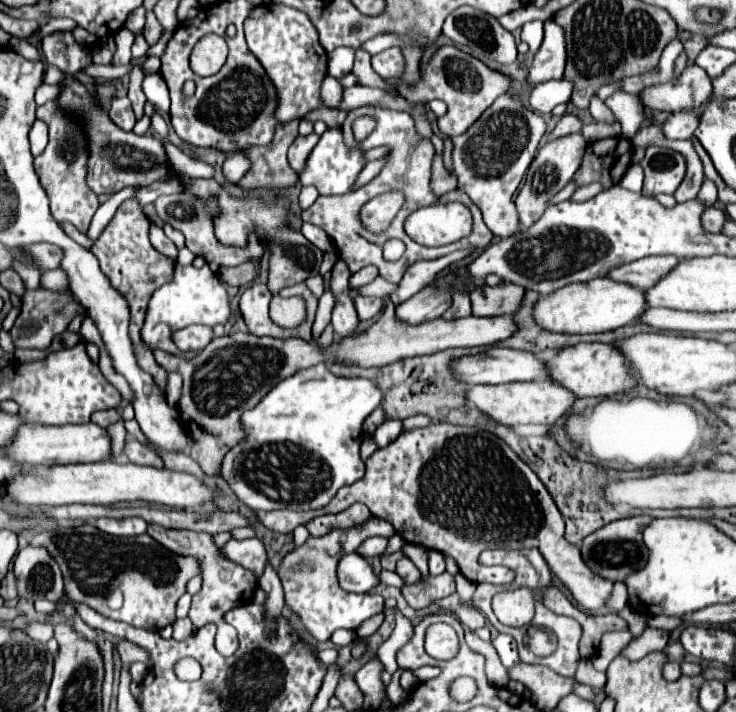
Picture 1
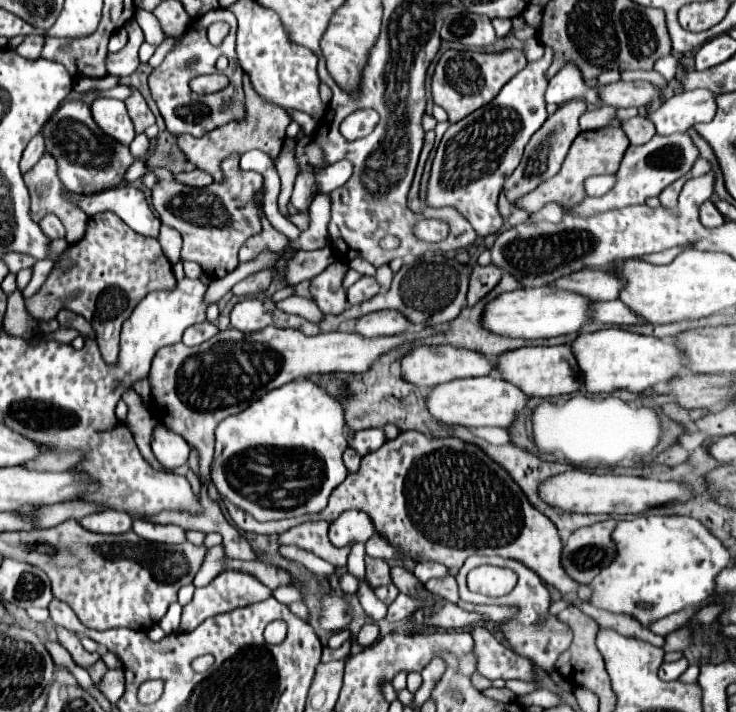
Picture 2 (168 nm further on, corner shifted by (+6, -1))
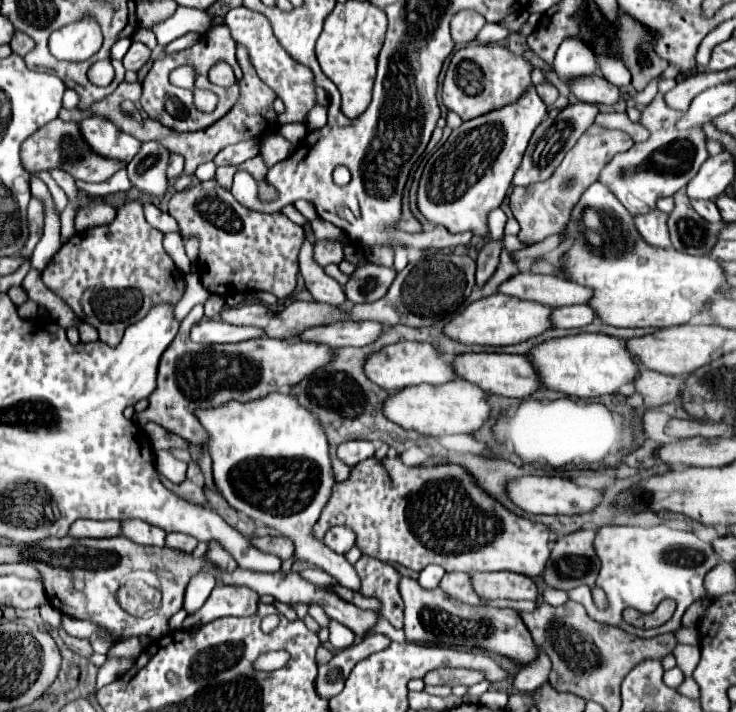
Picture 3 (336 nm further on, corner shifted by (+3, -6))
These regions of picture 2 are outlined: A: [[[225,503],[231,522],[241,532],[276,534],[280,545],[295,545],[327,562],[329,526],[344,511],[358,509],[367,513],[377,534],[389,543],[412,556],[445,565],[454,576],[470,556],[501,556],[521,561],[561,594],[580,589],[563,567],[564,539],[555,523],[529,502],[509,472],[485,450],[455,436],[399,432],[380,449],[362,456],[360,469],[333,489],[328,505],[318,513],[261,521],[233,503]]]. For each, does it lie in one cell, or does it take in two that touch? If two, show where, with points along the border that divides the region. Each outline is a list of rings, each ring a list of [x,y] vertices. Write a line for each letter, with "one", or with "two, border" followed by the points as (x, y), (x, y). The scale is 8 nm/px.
A: two, border (332, 521), (325, 519), (307, 520), (291, 526), (278, 535)

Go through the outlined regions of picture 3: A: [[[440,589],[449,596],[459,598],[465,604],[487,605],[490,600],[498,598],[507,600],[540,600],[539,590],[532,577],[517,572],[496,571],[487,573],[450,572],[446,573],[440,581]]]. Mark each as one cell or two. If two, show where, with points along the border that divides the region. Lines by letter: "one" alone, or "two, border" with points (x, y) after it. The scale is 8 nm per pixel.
A: two, border (470, 574), (470, 581), (475, 591), (480, 596), (486, 597), (489, 600)

